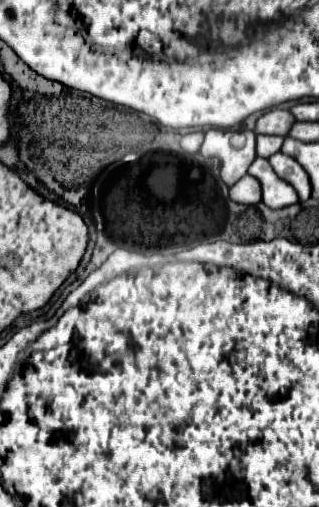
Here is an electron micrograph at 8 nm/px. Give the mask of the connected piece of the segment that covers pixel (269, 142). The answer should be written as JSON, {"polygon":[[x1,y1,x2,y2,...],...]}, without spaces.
{"polygon":[[257,135,257,155,259,157,269,157,281,149,283,137,269,137,269,135]]}

